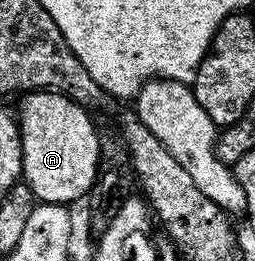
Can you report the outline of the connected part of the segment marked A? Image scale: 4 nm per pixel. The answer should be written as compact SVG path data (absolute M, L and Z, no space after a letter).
M31 90L26 93L27 96L20 102L19 108L17 104L17 115L19 118L19 129L21 130L21 146L23 147L23 174L22 179L29 186L29 190L33 190L36 201L40 204L66 204L74 205L74 200L79 200L88 195L92 186L95 184L95 175L97 175L97 162L99 161L99 132L95 124L91 121L92 113L88 109L83 108L80 104L68 98L62 92L54 90Z

